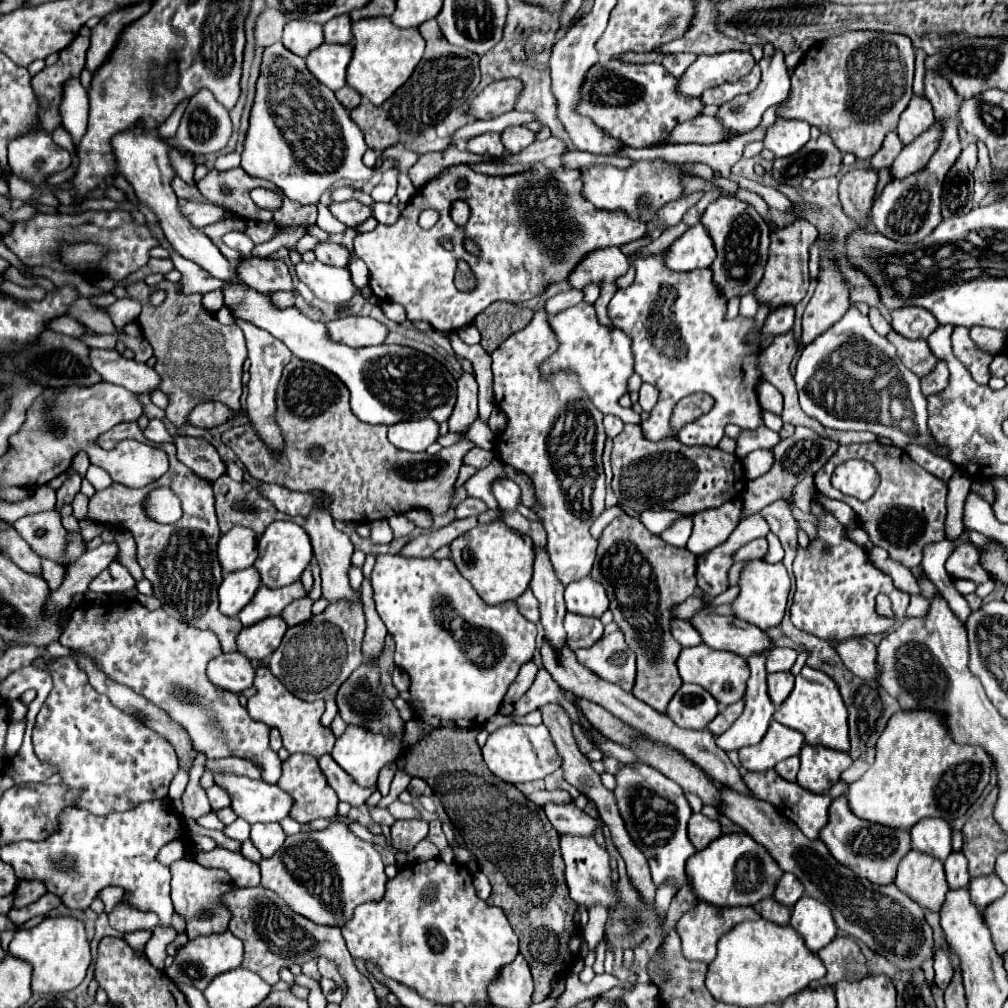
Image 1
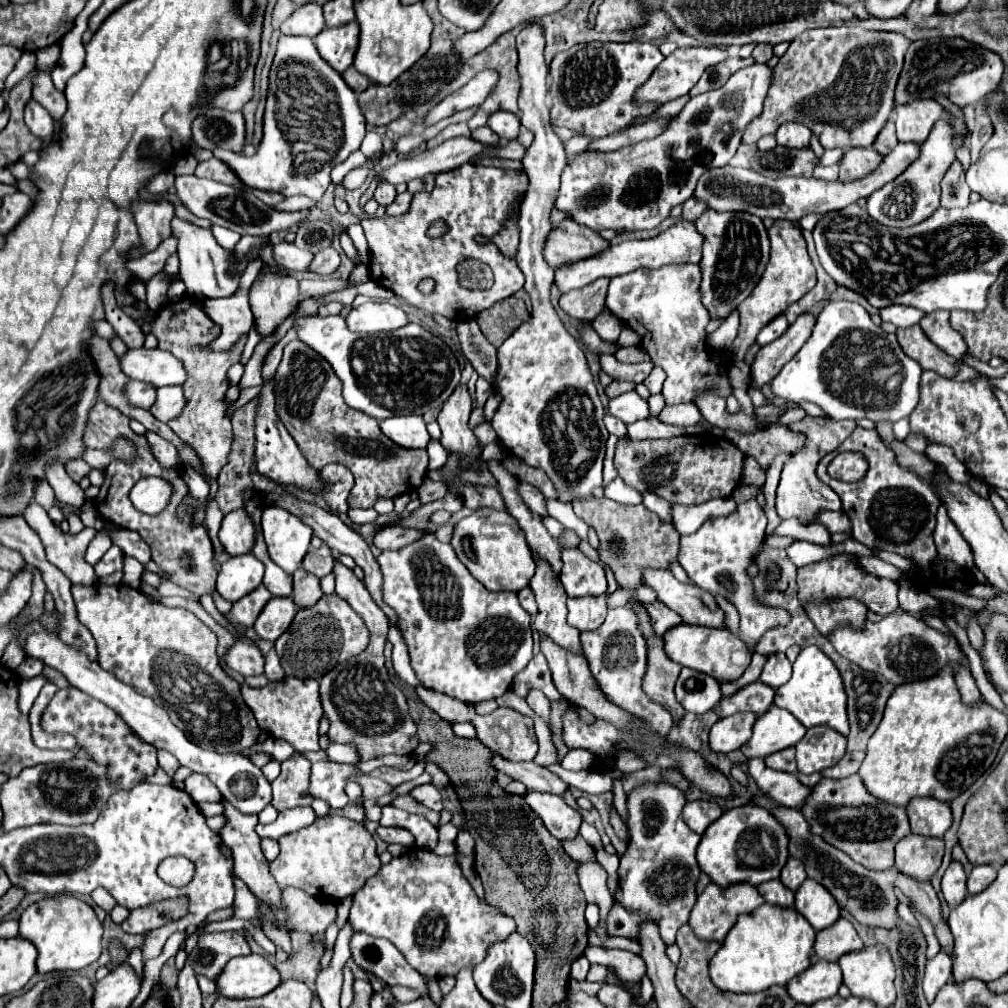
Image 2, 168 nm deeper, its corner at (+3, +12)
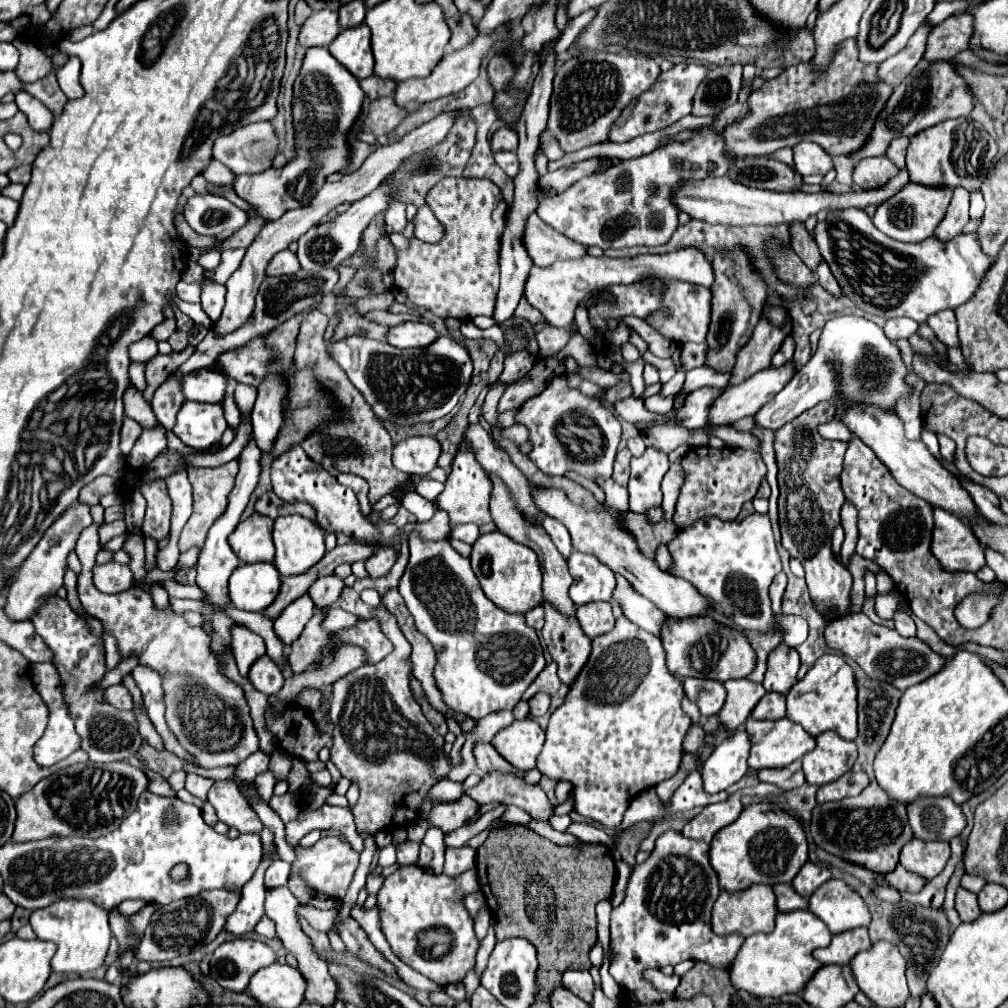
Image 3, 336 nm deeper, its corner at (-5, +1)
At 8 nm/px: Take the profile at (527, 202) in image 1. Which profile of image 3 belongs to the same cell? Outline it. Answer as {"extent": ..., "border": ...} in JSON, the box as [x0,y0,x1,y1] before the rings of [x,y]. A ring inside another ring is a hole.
{"extent":[394,178,506,322],"border":[[[444,178],[440,180],[426,198],[426,204],[436,214],[438,222],[444,226],[444,238],[436,244],[420,242],[418,238],[408,238],[410,246],[406,250],[396,252],[394,266],[394,286],[402,290],[414,306],[426,308],[440,318],[456,318],[460,322],[470,322],[474,316],[492,316],[498,280],[500,280],[500,238],[506,222],[506,202],[502,198],[500,188],[486,178]]]}

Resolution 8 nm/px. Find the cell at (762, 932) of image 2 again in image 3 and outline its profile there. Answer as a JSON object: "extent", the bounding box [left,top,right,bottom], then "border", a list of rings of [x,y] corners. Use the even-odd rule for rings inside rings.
{"extent":[730,910,832,998],"border":[[[796,910],[776,916],[776,928],[770,934],[752,934],[744,940],[740,952],[730,966],[730,982],[736,990],[750,992],[752,996],[780,998],[782,994],[800,994],[806,982],[822,966],[812,958],[812,950],[830,944],[832,934],[826,924],[812,916],[810,910]]]}

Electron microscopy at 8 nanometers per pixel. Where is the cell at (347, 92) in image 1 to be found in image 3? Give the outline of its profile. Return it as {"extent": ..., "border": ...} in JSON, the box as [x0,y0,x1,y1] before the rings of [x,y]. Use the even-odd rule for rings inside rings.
{"extent":[360,76,396,102],"border":[[[370,76],[370,78],[360,80],[360,86],[362,86],[362,90],[370,102],[376,98],[382,98],[382,96],[392,96],[392,92],[396,90],[396,82],[382,80],[378,76]]]}

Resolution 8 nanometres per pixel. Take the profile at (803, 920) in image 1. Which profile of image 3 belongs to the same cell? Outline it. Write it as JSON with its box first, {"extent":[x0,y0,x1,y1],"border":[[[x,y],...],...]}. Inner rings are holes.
{"extent":[810,880,870,934],"border":[[[828,880],[810,896],[810,912],[818,916],[832,934],[868,926],[870,914],[862,898],[842,880]]]}

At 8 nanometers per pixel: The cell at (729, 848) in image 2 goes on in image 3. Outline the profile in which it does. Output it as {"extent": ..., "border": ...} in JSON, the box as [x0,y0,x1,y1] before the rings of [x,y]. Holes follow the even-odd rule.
{"extent":[710,802,808,892],"border":[[[770,802],[746,806],[736,822],[716,832],[710,844],[710,864],[718,874],[720,888],[726,892],[746,890],[752,884],[790,884],[806,862],[808,842],[800,820]]]}

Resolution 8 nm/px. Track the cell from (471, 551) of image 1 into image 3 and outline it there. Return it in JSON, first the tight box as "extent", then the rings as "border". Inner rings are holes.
{"extent":[472,530,542,612],"border":[[[500,530],[482,534],[472,546],[472,570],[480,580],[484,594],[506,612],[528,612],[530,608],[542,602],[542,572],[538,564],[538,556],[524,544],[514,542]]]}

